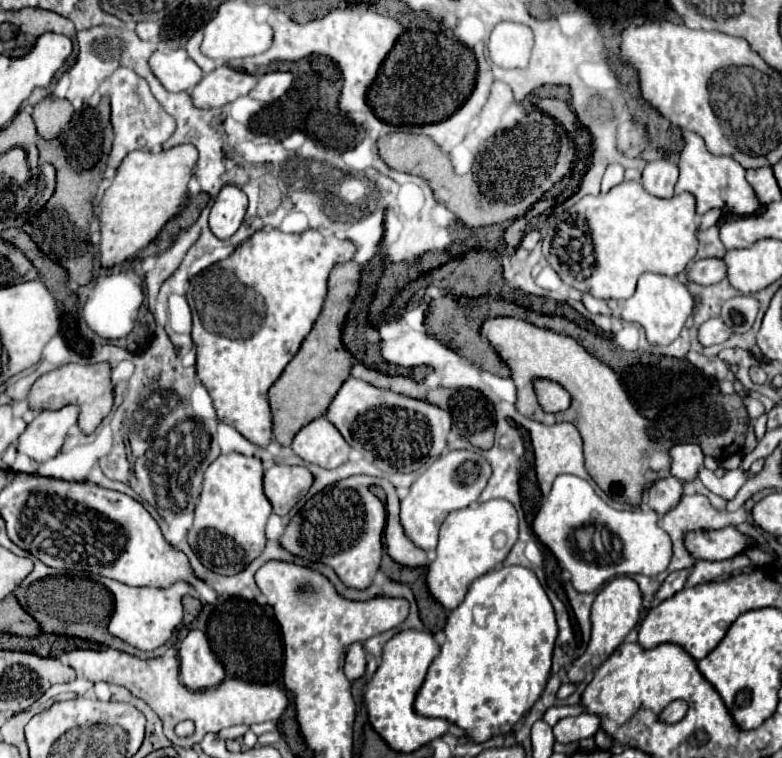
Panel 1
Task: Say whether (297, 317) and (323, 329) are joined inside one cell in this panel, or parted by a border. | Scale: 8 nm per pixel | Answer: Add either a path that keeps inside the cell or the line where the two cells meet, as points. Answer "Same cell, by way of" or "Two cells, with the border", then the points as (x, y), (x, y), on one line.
Two cells, with the border (283, 371), (287, 363), (299, 351), (304, 338), (311, 332), (312, 326), (315, 324), (319, 313), (321, 313), (327, 294), (328, 278), (331, 273)

